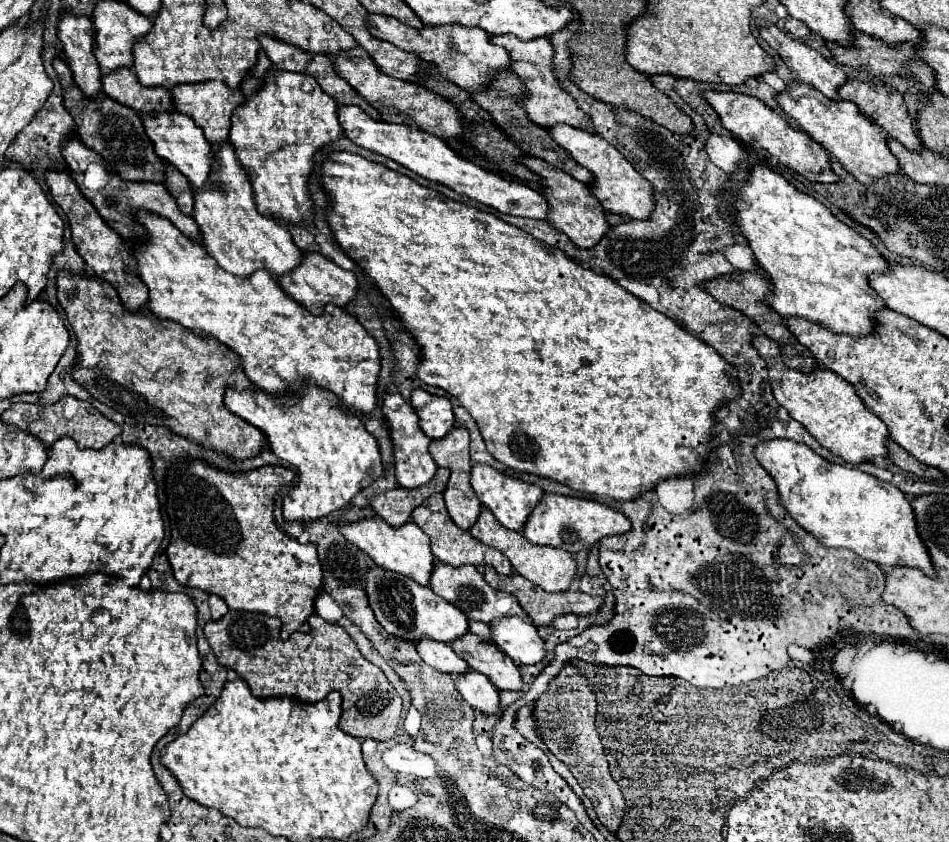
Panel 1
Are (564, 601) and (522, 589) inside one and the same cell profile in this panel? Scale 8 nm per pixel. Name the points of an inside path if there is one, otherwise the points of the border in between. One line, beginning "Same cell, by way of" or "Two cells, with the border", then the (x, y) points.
Same cell, by way of (531, 594)

